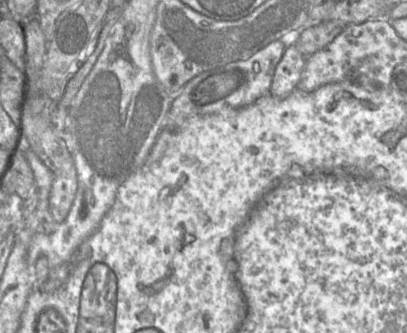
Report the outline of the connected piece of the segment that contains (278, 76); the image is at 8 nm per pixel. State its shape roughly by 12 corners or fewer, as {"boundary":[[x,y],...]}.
{"boundary":[[297,44],[287,47],[276,67],[270,94],[292,94],[306,60]]}

